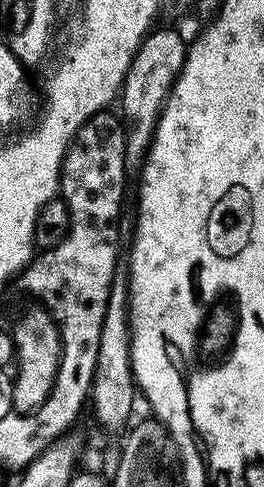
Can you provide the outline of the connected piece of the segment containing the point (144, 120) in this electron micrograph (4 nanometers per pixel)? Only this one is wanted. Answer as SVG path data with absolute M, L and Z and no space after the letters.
M178 28L159 29L148 32L134 50L131 66L123 80L121 102L123 101L122 120L126 125L127 159L131 163L142 162L151 146L151 139L155 136L155 124L163 114L163 107L167 104L167 96L179 78L179 72L187 58L188 42L183 40L183 34Z

